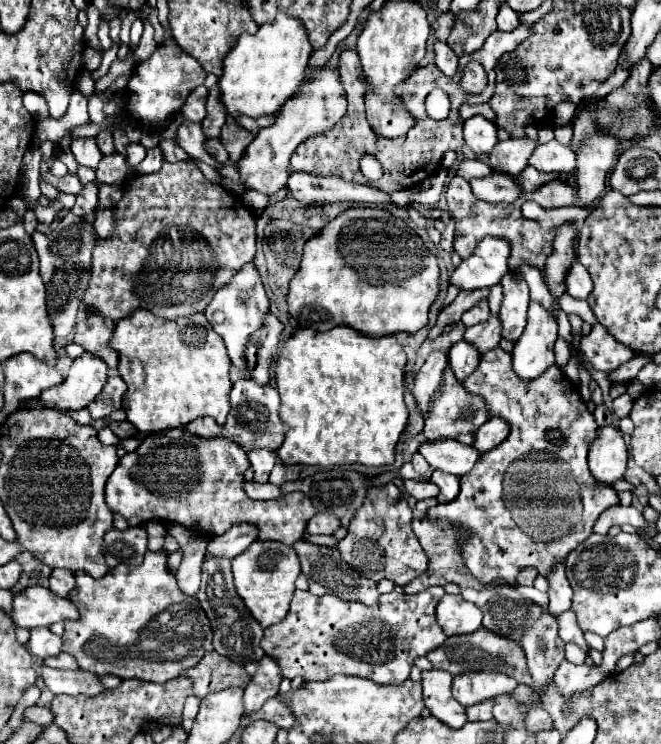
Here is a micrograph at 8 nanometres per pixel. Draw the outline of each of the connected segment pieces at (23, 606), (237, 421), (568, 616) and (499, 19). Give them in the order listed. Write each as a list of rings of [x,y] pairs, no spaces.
[[[28,586],[14,594],[10,618],[18,628],[30,630],[34,626],[50,626],[60,620],[78,618],[78,610],[68,598],[56,596],[50,588]]]
[[[242,378],[236,380],[230,392],[230,414],[224,426],[216,424],[212,418],[196,418],[194,422],[190,422],[186,426],[186,430],[194,432],[196,436],[204,436],[204,438],[216,438],[216,436],[224,436],[230,438],[234,442],[238,442],[244,450],[252,450],[252,448],[268,448],[268,450],[278,450],[282,446],[284,440],[284,432],[286,432],[286,424],[280,420],[278,416],[278,408],[280,408],[280,398],[278,398],[278,390],[274,386],[268,384],[258,384],[252,378]]]
[[[572,610],[558,616],[558,624],[560,624],[560,638],[564,642],[574,642],[578,646],[584,646],[584,636],[582,636],[582,630],[576,622],[576,614]]]
[[[502,4],[496,16],[496,24],[500,30],[514,30],[518,26],[518,12],[514,12],[508,4]]]

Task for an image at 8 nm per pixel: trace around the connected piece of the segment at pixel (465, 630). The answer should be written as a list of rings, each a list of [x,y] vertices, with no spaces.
[[[444,594],[436,606],[436,618],[446,636],[470,634],[482,626],[482,612],[478,606],[466,602],[460,594]]]

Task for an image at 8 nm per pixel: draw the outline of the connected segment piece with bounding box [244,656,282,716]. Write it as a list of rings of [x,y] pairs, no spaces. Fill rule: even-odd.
[[[264,656],[260,660],[258,672],[252,676],[250,686],[244,688],[244,716],[254,714],[268,698],[278,694],[278,684],[282,676],[278,670],[278,664]]]

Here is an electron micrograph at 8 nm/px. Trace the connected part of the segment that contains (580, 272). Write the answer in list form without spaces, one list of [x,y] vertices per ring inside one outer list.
[[[574,264],[568,273],[567,293],[576,299],[585,300],[593,290],[593,282],[582,264]]]

